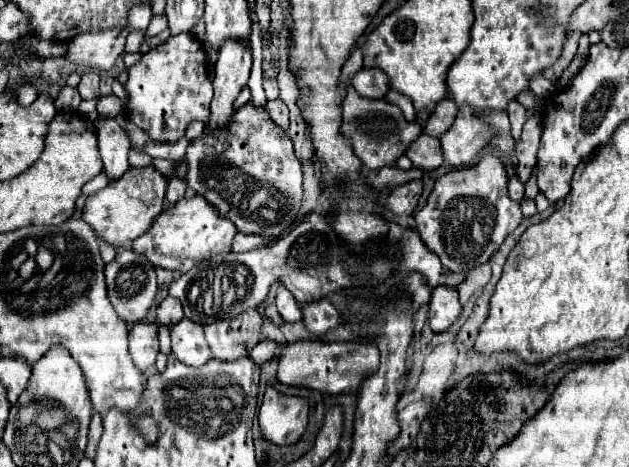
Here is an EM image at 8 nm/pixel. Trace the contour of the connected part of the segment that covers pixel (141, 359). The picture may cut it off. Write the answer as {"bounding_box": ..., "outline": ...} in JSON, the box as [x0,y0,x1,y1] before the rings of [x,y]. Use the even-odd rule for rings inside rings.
{"bounding_box":[130,321,160,373],"outline":[[[140,321],[130,329],[130,355],[142,373],[154,369],[156,355],[160,353],[158,327],[158,323]]]}

